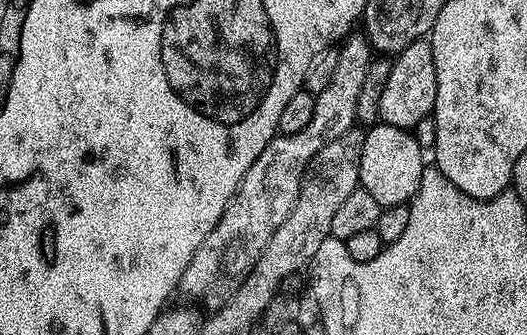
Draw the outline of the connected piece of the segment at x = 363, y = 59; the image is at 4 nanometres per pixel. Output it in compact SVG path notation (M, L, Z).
M364 36L348 37L344 38L345 46L340 46L340 57L330 82L321 93L316 94L315 115L311 115L311 123L295 135L266 140L263 151L251 163L235 195L227 203L219 223L212 225L209 232L202 236L199 251L181 276L180 292L202 301L206 310L221 308L241 286L241 280L253 268L257 256L279 223L289 214L301 190L301 179L315 154L329 141L339 139L339 135L354 128L359 91L371 60L371 46Z

